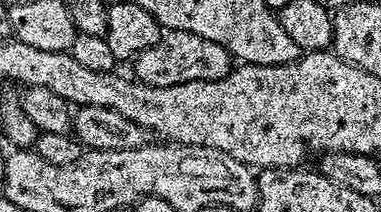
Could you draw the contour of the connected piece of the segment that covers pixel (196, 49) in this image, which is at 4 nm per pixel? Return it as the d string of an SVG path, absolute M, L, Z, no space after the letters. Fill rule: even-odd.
M170 30L162 33L159 44L151 44L151 48L137 55L132 66L137 81L148 86L170 86L184 82L219 80L234 69L235 59L227 48L223 48L223 44L215 44L215 40L203 40L203 36L195 36L195 32Z

